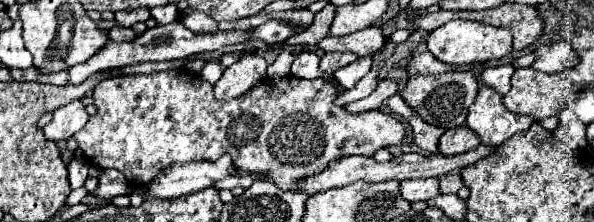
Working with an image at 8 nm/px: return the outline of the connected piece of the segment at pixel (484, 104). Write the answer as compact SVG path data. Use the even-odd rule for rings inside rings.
M480 85L466 123L480 137L482 145L502 145L514 133L526 131L534 119L508 111L502 103L502 95L492 91L488 85Z

